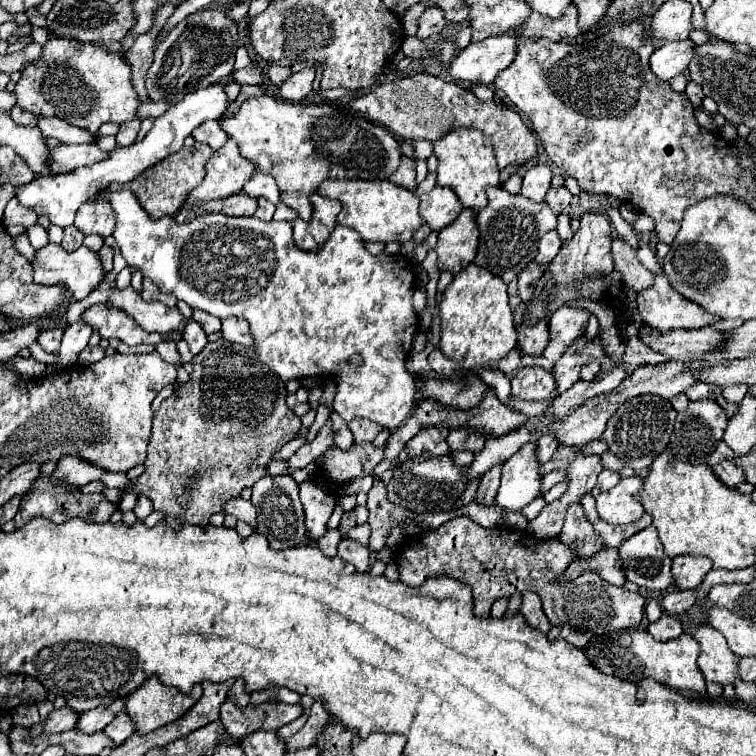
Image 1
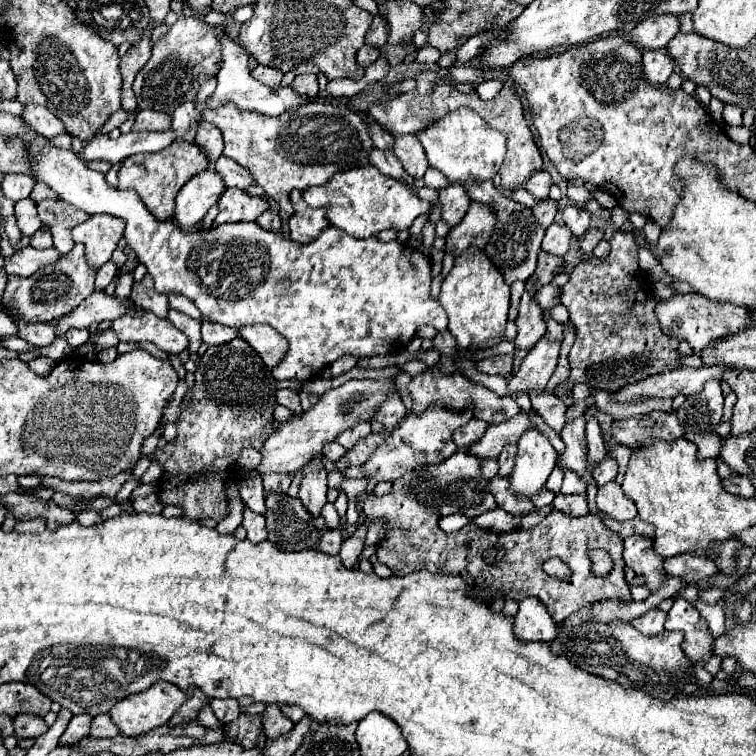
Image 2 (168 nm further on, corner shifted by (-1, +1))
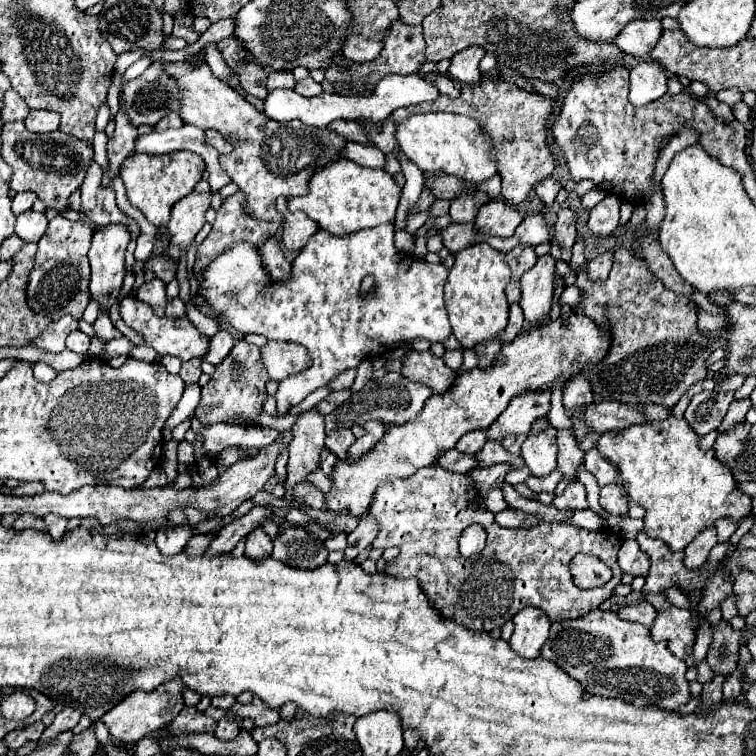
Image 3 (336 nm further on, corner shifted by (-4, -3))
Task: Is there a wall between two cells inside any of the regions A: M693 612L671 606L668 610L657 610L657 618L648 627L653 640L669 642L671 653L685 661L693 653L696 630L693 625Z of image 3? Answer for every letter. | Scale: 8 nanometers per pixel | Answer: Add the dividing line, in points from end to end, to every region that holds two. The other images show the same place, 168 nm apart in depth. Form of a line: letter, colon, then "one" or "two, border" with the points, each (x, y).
A: one

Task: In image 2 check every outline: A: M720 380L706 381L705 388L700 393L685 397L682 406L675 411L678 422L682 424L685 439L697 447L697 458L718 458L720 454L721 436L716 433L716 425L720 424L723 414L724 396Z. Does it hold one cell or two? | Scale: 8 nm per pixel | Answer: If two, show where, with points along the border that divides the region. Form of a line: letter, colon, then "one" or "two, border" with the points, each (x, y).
A: one

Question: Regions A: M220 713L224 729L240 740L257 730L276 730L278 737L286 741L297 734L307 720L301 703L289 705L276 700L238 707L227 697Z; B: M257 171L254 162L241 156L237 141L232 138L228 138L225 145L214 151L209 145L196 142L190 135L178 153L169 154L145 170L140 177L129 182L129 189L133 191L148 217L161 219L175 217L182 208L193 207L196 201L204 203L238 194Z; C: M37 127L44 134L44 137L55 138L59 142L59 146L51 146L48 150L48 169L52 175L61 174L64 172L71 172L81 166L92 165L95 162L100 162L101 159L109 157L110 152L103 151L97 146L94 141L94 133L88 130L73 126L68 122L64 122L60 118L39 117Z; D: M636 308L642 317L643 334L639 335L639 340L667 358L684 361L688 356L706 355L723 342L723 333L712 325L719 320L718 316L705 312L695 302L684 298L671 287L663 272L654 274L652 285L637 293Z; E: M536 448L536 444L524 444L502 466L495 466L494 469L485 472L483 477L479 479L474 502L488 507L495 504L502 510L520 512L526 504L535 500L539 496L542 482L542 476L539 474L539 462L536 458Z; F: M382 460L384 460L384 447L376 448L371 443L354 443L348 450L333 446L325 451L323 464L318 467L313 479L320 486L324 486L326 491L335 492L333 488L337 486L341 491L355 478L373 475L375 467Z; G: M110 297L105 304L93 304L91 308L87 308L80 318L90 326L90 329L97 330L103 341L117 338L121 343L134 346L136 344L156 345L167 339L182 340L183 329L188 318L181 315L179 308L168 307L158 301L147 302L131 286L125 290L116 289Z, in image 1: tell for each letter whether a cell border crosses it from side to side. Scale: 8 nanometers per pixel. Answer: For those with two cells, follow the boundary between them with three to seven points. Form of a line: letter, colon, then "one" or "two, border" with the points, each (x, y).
A: two, border (305, 713), (290, 721), (276, 730)
B: two, border (214, 151), (206, 161), (204, 178), (186, 196), (184, 201), (186, 206)
C: two, border (94, 142), (78, 143), (62, 143)
D: two, border (641, 324), (648, 324), (663, 332), (669, 329), (689, 329), (711, 325)
E: two, border (502, 466), (498, 485), (494, 503)
F: one
G: two, border (105, 304), (122, 309), (146, 331), (157, 331), (159, 333), (179, 331), (181, 333)

